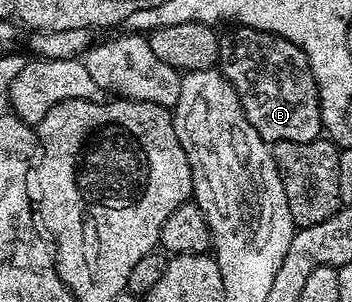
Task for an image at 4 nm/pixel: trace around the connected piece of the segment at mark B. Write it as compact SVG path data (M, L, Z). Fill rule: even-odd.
M234 26L227 36L223 35L218 41L218 62L217 67L220 69L222 76L232 86L232 90L236 90L236 94L240 98L240 106L244 106L244 114L248 118L248 122L252 122L252 126L256 130L256 134L260 134L260 138L264 138L267 144L273 146L279 144L281 140L284 142L312 142L319 139L323 135L322 127L322 111L320 110L320 98L318 97L318 87L316 86L316 78L310 69L310 63L305 54L297 48L292 42L288 42L282 36L277 36L271 32L264 30L256 30L255 28L243 28Z

